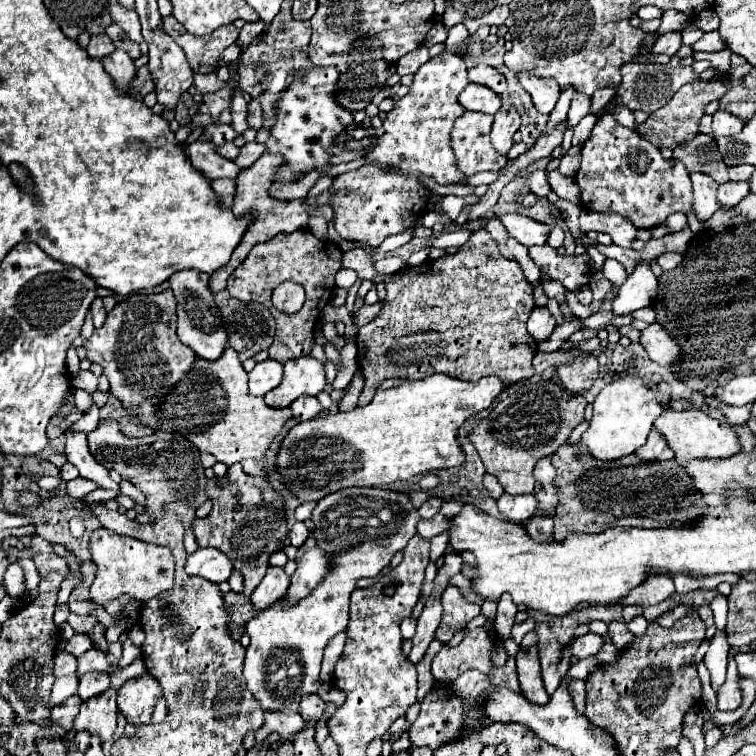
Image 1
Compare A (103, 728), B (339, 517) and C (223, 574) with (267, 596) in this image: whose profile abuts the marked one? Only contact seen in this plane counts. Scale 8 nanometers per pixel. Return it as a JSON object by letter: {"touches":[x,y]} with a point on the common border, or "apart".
{"A":"apart","B":{"touches":[269,606]},"C":"apart"}

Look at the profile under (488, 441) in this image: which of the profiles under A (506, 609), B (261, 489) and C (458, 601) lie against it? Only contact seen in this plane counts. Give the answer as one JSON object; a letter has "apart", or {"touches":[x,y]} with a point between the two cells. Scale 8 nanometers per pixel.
{"A":"apart","B":"apart","C":"apart"}

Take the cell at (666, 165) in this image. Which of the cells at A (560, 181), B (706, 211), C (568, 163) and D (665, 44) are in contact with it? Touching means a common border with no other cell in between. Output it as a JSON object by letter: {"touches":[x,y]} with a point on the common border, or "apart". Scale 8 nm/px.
{"A":{"touches":[578,189]},"B":{"touches":[692,188]},"C":{"touches":[580,161]},"D":"apart"}

